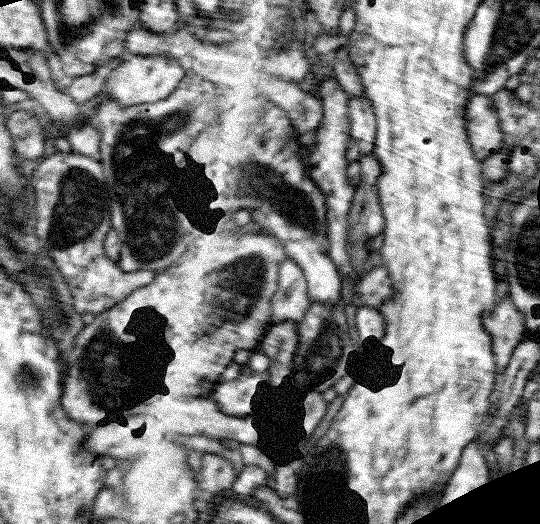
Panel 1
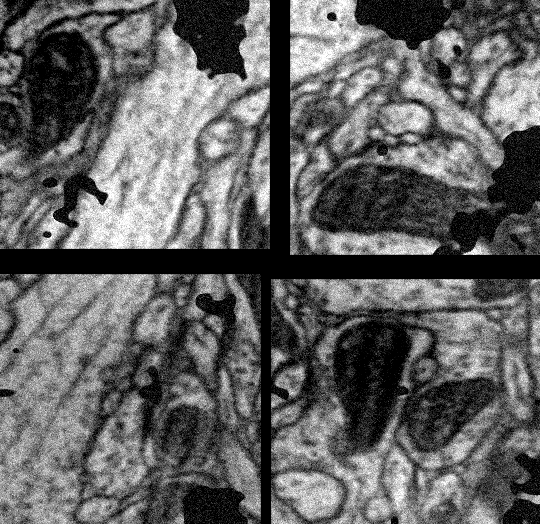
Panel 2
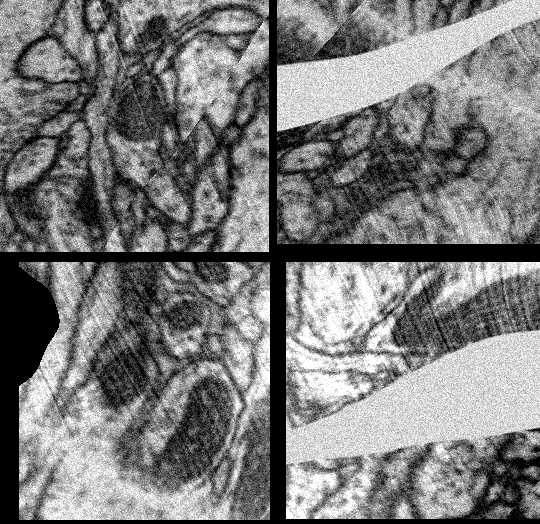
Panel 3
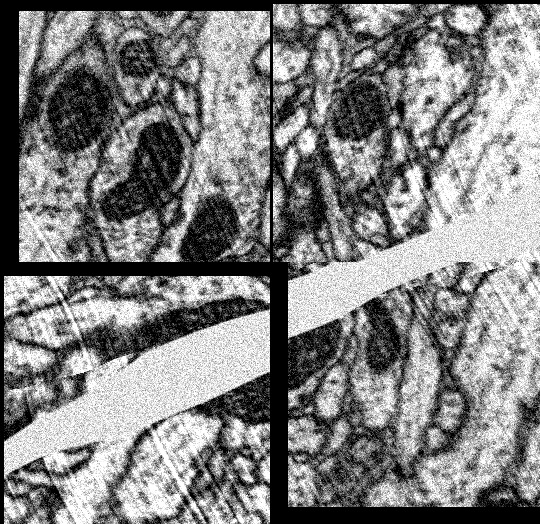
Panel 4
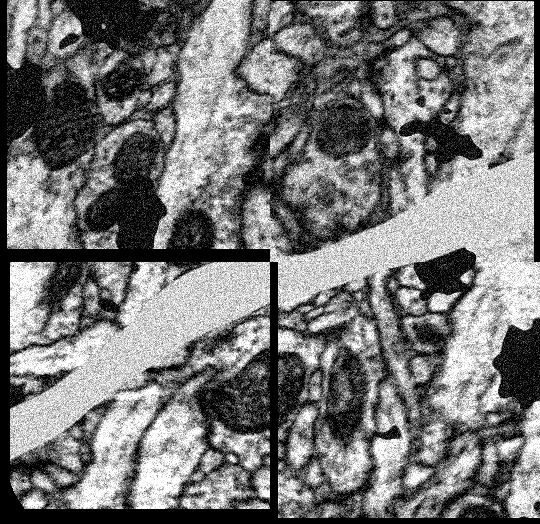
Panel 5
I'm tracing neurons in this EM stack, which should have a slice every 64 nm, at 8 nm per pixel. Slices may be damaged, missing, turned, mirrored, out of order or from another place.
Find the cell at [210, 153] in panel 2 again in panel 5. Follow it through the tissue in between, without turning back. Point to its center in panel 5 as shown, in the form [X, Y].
[430, 447]

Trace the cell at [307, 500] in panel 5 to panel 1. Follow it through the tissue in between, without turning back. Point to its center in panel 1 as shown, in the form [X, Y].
[242, 398]

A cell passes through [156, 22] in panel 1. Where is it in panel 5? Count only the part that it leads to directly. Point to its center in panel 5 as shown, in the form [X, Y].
[301, 40]

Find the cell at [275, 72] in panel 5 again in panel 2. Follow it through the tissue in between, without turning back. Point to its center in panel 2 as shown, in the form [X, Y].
[314, 494]

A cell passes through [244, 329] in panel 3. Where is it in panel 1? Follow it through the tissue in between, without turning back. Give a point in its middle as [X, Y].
[84, 89]

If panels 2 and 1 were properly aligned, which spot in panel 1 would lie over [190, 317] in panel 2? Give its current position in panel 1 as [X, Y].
[337, 130]

